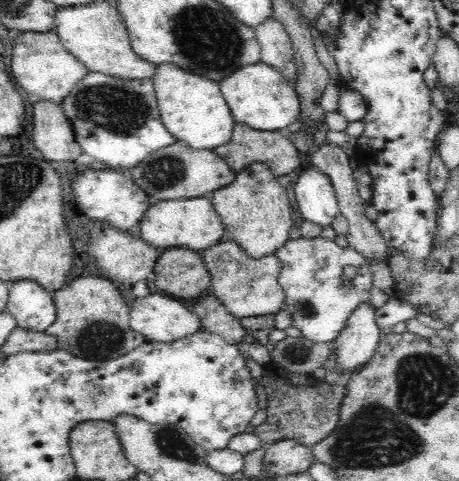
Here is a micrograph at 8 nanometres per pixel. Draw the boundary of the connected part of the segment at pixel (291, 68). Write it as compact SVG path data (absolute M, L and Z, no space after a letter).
M268 18L256 25L255 34L262 48L262 62L282 72L282 76L294 84L297 80L295 55L284 25L273 18Z

